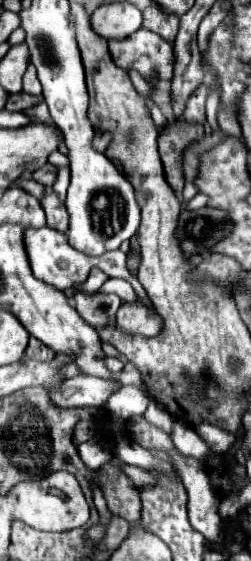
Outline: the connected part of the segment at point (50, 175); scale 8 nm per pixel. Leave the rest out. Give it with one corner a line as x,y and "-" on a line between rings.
44,164
42,168
38,168
38,170
32,174
32,178
34,178
36,182
40,182
42,186
50,188
50,186
56,182
56,166

